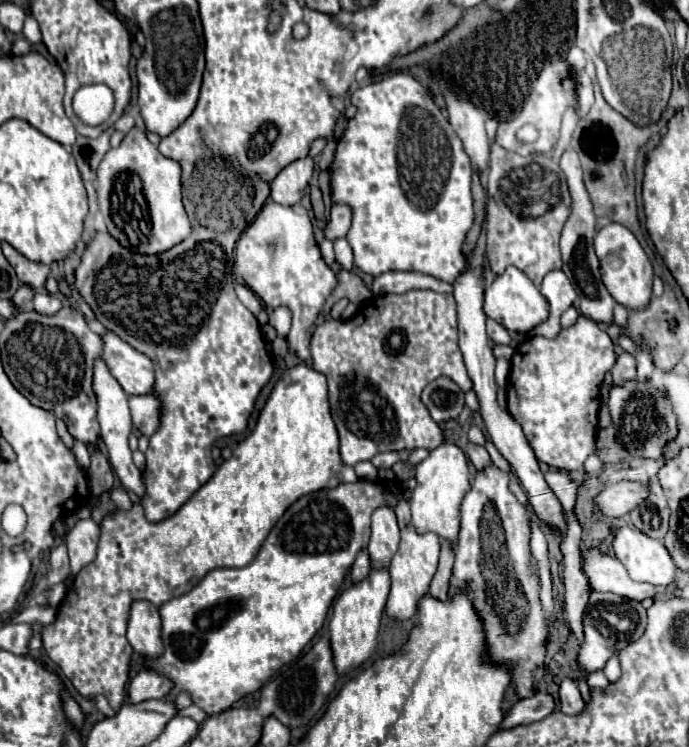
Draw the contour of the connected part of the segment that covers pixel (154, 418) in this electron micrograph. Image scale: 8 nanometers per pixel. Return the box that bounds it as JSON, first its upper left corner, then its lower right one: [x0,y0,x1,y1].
[129,395,161,437]

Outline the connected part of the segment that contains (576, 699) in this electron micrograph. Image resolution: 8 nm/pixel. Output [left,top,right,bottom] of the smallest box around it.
[559,679,585,715]

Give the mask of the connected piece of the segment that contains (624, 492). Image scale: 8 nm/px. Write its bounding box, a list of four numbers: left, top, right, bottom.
[593,481,647,517]

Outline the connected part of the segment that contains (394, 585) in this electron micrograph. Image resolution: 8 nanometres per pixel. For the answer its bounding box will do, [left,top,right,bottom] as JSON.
[385,527,439,621]

